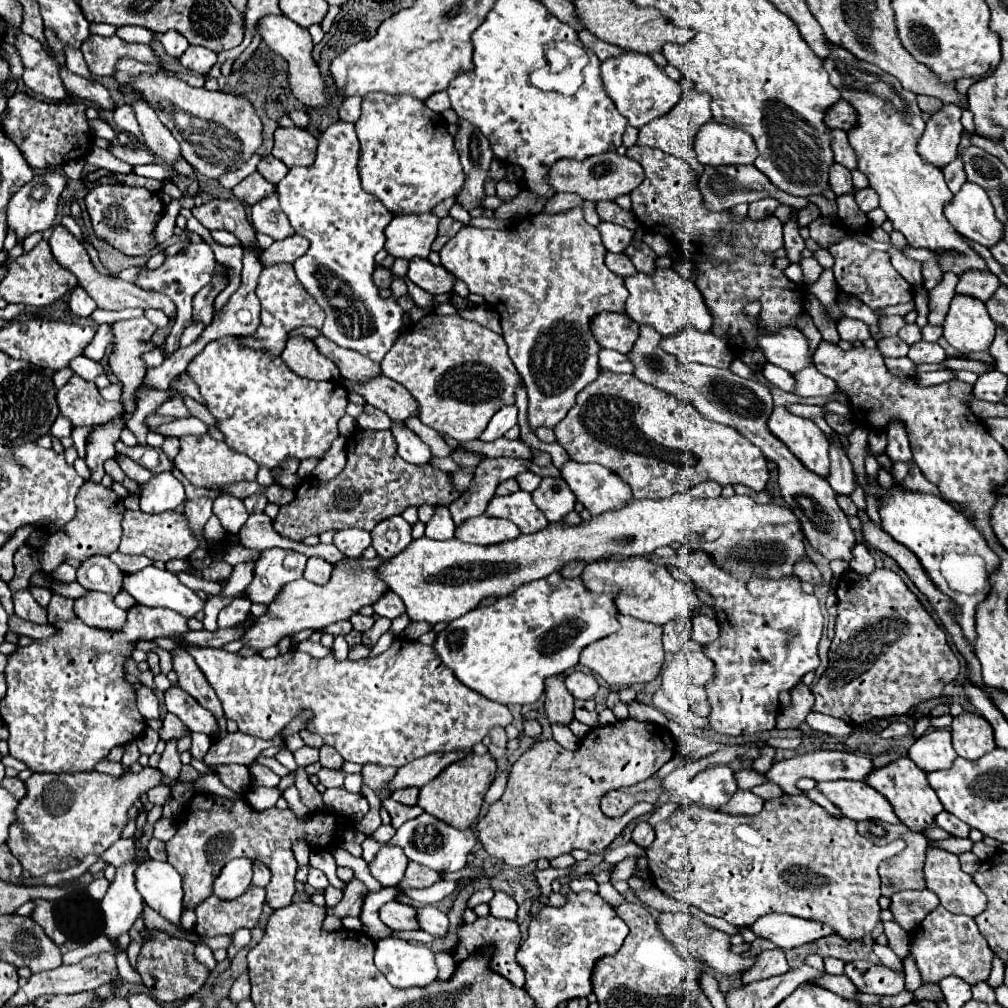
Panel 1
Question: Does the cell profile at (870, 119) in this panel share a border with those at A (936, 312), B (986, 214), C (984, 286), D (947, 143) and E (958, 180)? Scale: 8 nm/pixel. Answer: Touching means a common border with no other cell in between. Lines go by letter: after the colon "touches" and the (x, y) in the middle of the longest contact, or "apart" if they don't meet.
A: touches (952, 273)
B: touches (949, 221)
C: touches (973, 269)
D: touches (921, 154)
E: touches (946, 182)

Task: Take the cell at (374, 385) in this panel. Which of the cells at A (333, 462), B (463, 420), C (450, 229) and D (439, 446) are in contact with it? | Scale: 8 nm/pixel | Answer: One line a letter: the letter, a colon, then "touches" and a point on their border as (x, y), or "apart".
A: apart
B: touches (406, 389)
C: apart
D: touches (410, 417)

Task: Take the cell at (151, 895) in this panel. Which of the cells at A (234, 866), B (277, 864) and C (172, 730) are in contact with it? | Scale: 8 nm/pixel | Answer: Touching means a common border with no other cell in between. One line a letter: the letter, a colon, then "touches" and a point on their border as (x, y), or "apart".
A: apart
B: touches (181, 881)
C: apart

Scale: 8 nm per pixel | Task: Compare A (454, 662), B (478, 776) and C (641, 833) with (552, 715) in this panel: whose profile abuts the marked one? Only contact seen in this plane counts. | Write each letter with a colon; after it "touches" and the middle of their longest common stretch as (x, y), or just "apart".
A: touches (549, 677)
B: apart
C: apart

